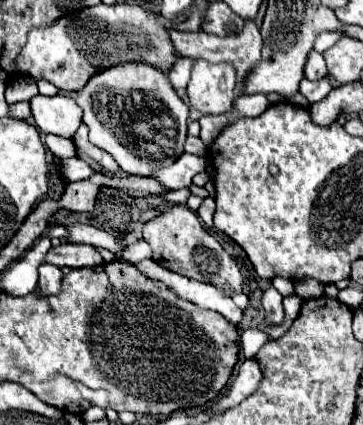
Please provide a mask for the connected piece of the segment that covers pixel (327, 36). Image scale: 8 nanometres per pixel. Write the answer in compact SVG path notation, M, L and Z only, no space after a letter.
M339 31L323 32L317 36L314 42L314 49L319 53L323 53L343 36L344 34Z

